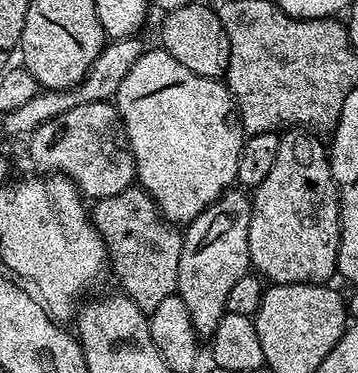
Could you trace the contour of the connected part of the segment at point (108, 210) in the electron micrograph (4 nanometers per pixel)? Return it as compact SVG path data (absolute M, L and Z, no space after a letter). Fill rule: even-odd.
M140 187L124 189L119 195L98 197L91 209L91 220L101 232L105 246L109 248L112 268L117 268L117 281L126 297L130 297L145 314L155 311L163 299L174 296L179 279L179 255L182 241L182 230L176 224L166 221L161 210L153 201L152 195Z

